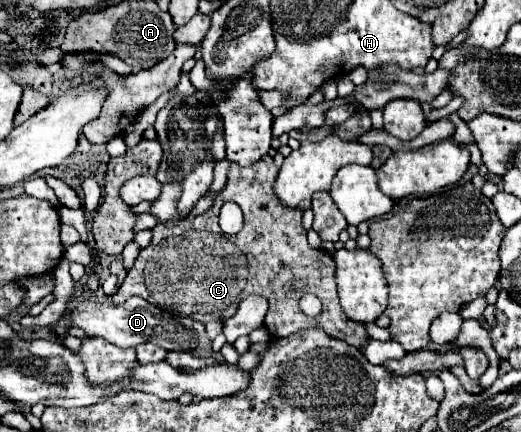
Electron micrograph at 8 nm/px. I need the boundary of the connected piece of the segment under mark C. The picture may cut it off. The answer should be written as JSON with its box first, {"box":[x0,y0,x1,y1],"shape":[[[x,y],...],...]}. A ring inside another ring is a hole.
{"box":[116,155,368,349],"shape":[[[264,155],[262,159],[258,159],[258,163],[252,163],[248,167],[240,167],[232,163],[226,187],[222,189],[222,193],[216,197],[216,203],[206,213],[184,219],[184,221],[176,221],[176,223],[158,223],[152,229],[154,235],[152,235],[150,245],[140,251],[140,255],[134,261],[134,267],[128,271],[124,283],[116,291],[116,303],[124,303],[128,297],[140,295],[162,309],[168,309],[168,311],[182,309],[182,315],[188,315],[188,317],[198,315],[198,321],[208,323],[208,321],[216,321],[216,319],[224,321],[232,317],[240,301],[256,293],[256,295],[266,297],[270,303],[270,309],[264,319],[264,327],[272,335],[286,337],[308,327],[320,327],[328,335],[340,337],[346,343],[362,349],[364,343],[368,341],[368,335],[366,335],[364,325],[348,319],[340,307],[336,279],[334,279],[336,263],[324,249],[314,249],[308,245],[306,229],[302,229],[302,211],[288,209],[280,203],[280,199],[276,199],[276,193],[274,193],[276,175],[278,175],[278,167],[274,165],[274,159],[270,155]],[[224,201],[234,201],[236,205],[240,205],[244,213],[244,227],[238,235],[232,235],[232,237],[222,235],[218,229],[218,211]],[[298,277],[304,279],[305,286],[302,291],[315,294],[322,301],[322,313],[317,317],[308,317],[298,309],[300,293],[292,291],[292,279],[298,279]]]}

